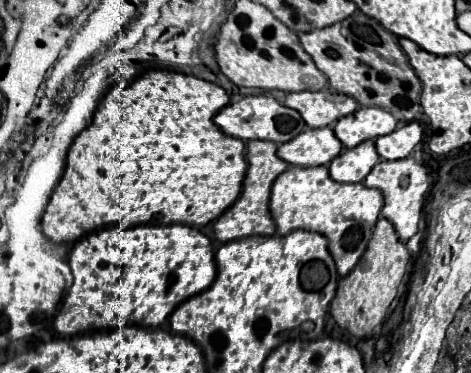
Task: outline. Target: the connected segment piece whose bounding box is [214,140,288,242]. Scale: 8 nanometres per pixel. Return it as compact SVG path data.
M250 140L246 142L246 160L248 160L248 170L242 182L242 192L238 196L238 200L216 220L216 238L222 242L230 242L236 238L244 238L244 236L272 236L276 232L274 222L270 218L268 212L268 198L270 198L270 186L276 180L278 174L282 174L286 170L286 162L280 160L276 156L276 144L272 142L264 142L264 140Z

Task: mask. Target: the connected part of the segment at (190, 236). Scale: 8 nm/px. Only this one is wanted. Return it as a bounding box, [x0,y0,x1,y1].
[52,224,216,336]

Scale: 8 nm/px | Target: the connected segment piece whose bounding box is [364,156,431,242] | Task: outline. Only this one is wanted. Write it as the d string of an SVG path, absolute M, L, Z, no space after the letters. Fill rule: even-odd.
M412 156L404 160L394 160L386 162L380 160L372 172L364 178L364 184L368 188L376 188L384 196L384 206L382 206L382 216L394 224L394 230L402 242L412 238L418 230L418 220L420 220L420 210L422 202L430 190L431 180L429 170L424 164L416 164Z

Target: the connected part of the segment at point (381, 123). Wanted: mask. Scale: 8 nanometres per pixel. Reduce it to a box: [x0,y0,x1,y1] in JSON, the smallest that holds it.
[334,108,398,148]

